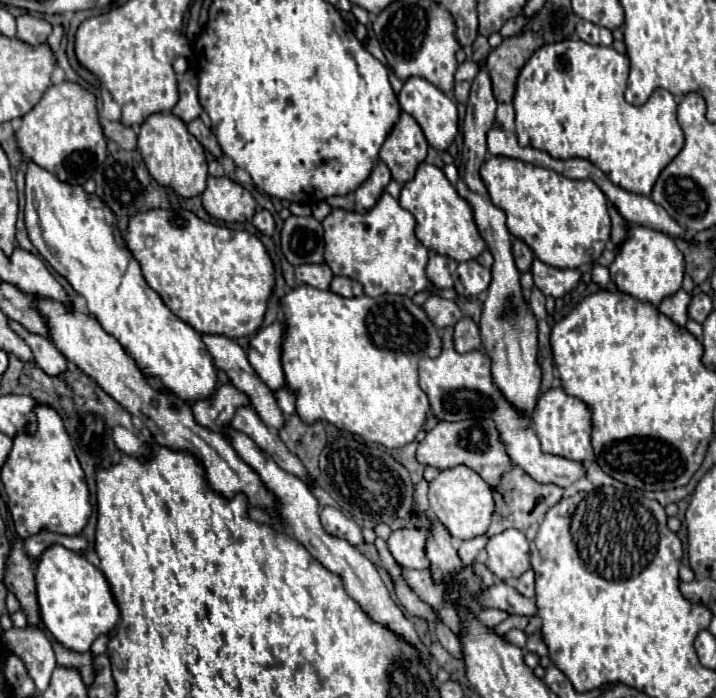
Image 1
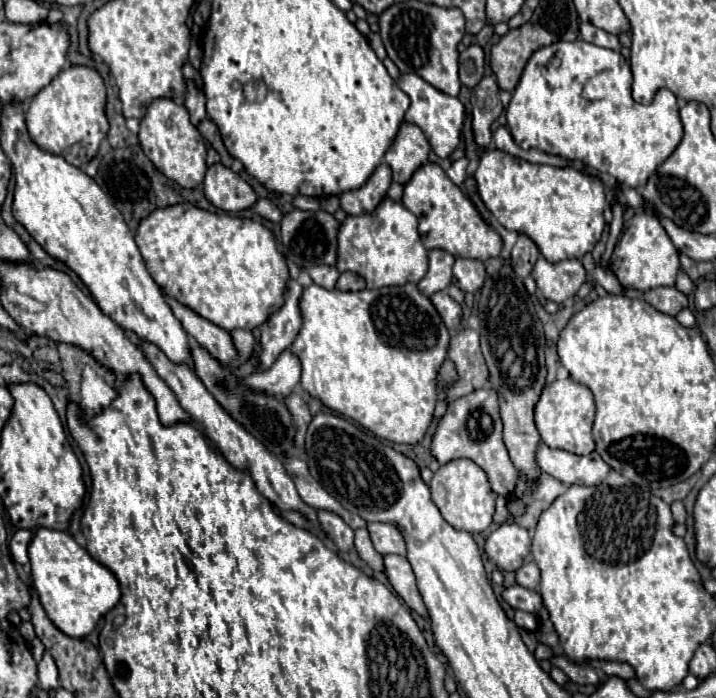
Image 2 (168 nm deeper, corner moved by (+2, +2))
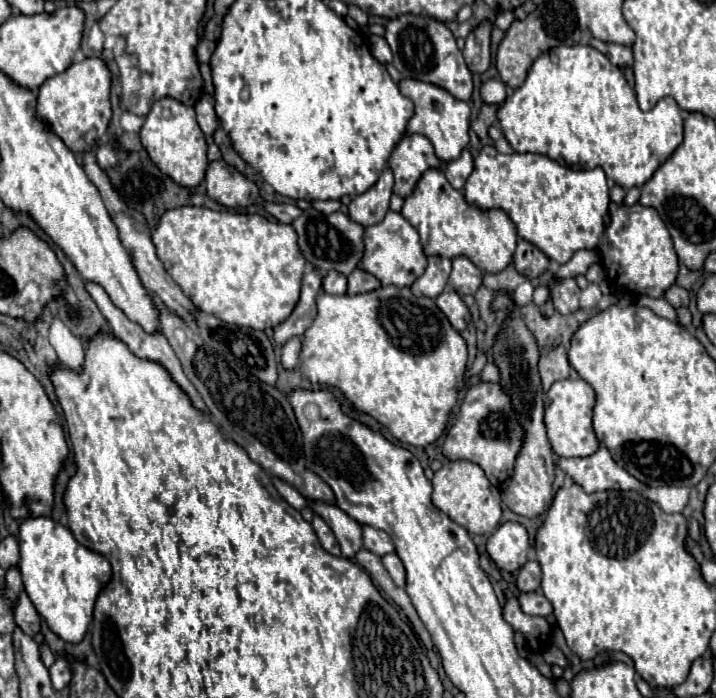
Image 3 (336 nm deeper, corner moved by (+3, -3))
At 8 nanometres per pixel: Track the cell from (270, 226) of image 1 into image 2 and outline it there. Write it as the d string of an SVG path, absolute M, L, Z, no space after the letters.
M259 198L253 208L255 208L255 212L257 212L259 216L263 216L263 218L267 218L267 220L271 220L271 222L281 222L281 218L283 218L281 210L279 210L271 200L267 200L267 198Z

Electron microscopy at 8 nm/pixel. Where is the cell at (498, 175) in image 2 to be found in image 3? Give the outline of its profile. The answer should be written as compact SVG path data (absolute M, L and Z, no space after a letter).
M482 147L464 185L464 197L478 209L502 209L522 239L536 245L548 259L564 265L580 249L594 249L604 231L604 215L610 205L606 175L600 167L580 171L534 153L502 155L494 147Z

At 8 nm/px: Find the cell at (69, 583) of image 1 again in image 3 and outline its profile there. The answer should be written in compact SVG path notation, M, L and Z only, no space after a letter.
M36 517L36 519L24 519L20 525L20 563L18 569L22 573L22 581L24 581L24 589L28 593L28 597L32 599L36 611L44 617L44 621L48 623L48 627L62 637L68 643L80 643L88 631L88 625L92 621L92 611L94 611L94 603L98 599L98 595L102 593L102 589L110 583L112 579L112 567L108 561L104 561L104 557L100 557L98 553L92 553L90 549L84 549L84 545L80 545L70 529L66 529L64 525L56 523L50 517Z

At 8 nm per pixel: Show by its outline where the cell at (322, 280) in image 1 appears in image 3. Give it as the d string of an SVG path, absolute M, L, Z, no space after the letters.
M326 273L324 281L322 281L322 289L326 293L332 293L332 295L346 293L346 275L342 275L342 273Z

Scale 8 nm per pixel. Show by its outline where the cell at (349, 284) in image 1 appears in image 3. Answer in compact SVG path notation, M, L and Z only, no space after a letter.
M354 269L350 275L348 275L348 295L356 295L356 293L368 293L372 289L378 289L380 287L380 281L376 277L372 277L370 273L366 271L360 271L360 269Z

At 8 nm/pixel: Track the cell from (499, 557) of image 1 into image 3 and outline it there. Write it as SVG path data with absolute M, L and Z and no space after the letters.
M504 523L490 535L486 551L490 559L504 571L518 571L528 559L528 533L520 523Z

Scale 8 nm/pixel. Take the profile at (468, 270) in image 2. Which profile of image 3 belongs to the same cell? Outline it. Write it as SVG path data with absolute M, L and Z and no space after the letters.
M466 257L452 259L452 273L450 273L450 285L460 295L474 295L478 287L482 285L482 271Z

